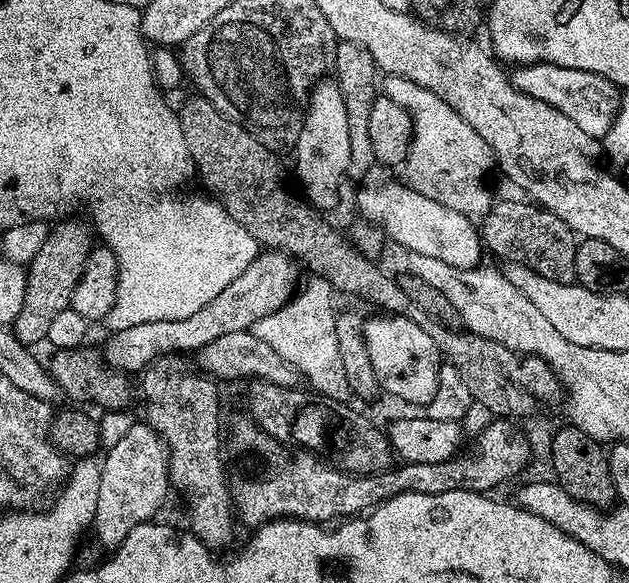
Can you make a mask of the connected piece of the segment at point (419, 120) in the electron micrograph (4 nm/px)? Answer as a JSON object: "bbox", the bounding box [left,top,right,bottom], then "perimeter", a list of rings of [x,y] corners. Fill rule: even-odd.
{"bbox":[381,75,497,220],"perimeter":[[[386,75],[381,82],[381,90],[401,108],[405,108],[411,117],[413,137],[411,151],[405,163],[405,181],[413,192],[421,192],[429,200],[437,200],[437,204],[445,204],[472,220],[486,218],[493,205],[493,197],[486,190],[487,173],[497,166],[495,153],[441,100],[441,96],[433,96],[429,88],[421,88],[421,84],[413,84],[413,80],[405,80],[401,76]]]}

